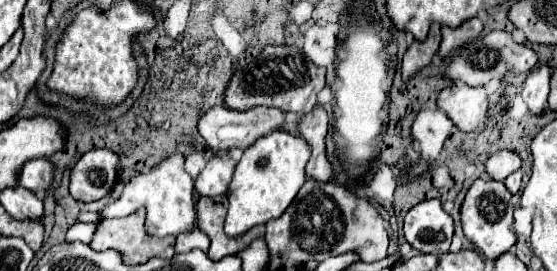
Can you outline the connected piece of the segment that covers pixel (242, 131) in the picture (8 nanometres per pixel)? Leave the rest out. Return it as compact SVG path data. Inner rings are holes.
M213 107L199 119L199 133L205 137L209 147L217 153L225 153L229 149L249 149L257 139L277 131L285 125L287 113L277 107L253 107L251 111L233 111L227 107Z

